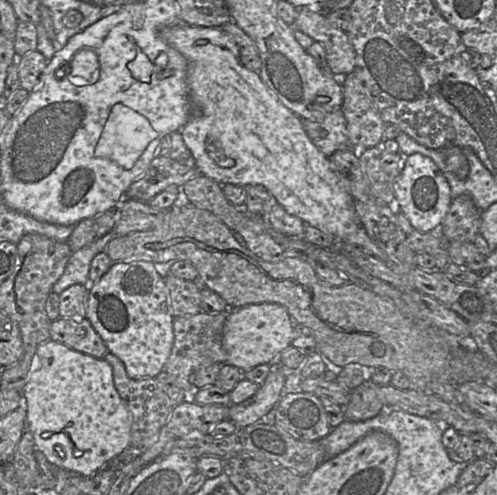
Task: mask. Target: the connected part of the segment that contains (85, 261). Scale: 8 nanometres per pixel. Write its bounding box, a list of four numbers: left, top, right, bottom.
[52,231,116,295]

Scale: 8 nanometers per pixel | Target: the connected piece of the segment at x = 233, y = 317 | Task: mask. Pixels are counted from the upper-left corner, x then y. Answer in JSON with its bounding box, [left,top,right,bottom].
[222,303,294,373]

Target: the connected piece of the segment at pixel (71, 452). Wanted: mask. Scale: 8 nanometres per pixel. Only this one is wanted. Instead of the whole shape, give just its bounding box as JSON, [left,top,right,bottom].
[22,339,132,477]

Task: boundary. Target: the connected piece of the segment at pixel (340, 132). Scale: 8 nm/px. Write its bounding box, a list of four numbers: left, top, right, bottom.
[301,108,352,156]

